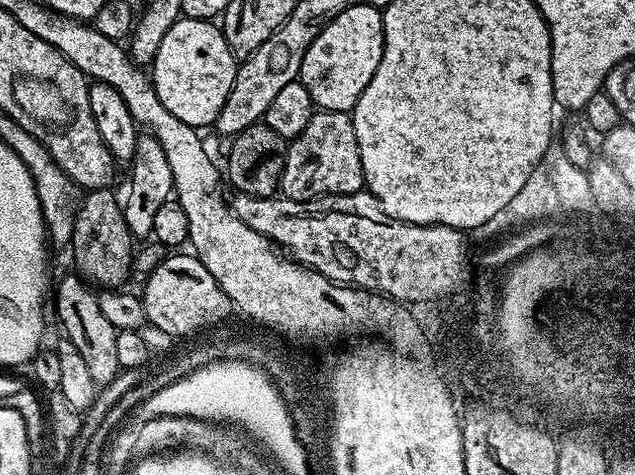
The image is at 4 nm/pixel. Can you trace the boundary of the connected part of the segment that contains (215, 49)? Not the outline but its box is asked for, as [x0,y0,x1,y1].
[152,18,236,130]

